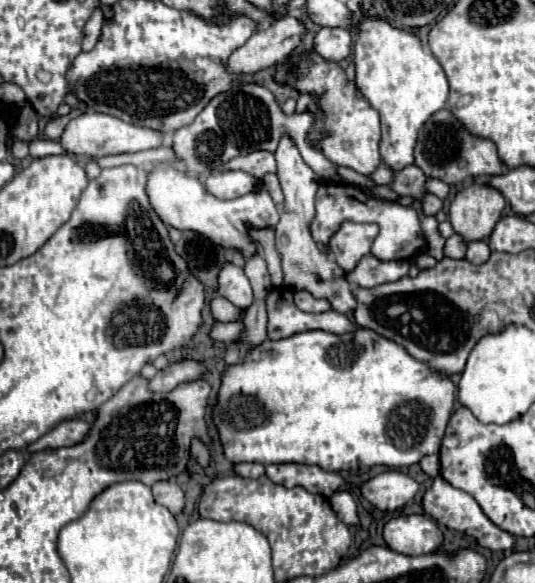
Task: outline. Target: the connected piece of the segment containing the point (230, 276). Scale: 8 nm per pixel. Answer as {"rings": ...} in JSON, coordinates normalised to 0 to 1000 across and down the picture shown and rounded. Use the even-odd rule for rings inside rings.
{"rings":[[[434,449],[419,453],[419,460],[411,460],[407,501],[411,501],[411,508],[430,515],[449,532],[460,532],[475,515],[471,494],[467,494],[467,484],[464,484],[456,463],[437,456]]]}

